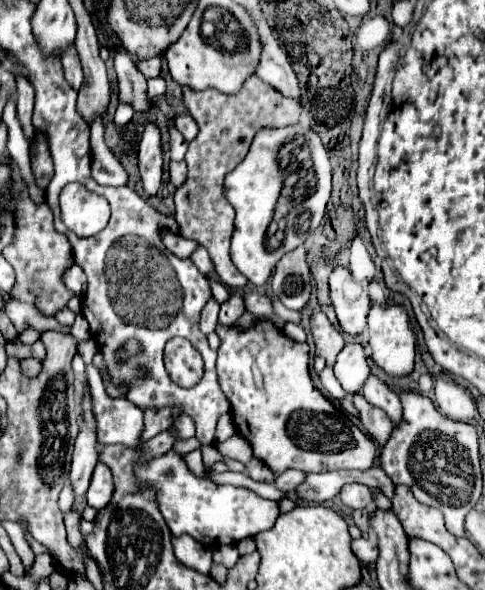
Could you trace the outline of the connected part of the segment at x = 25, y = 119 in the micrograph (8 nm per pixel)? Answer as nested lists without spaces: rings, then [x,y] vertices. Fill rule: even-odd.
[[[16,76],[16,108],[18,108],[18,120],[22,124],[22,132],[28,140],[34,138],[34,126],[32,126],[32,108],[34,108],[34,90],[28,78]]]

